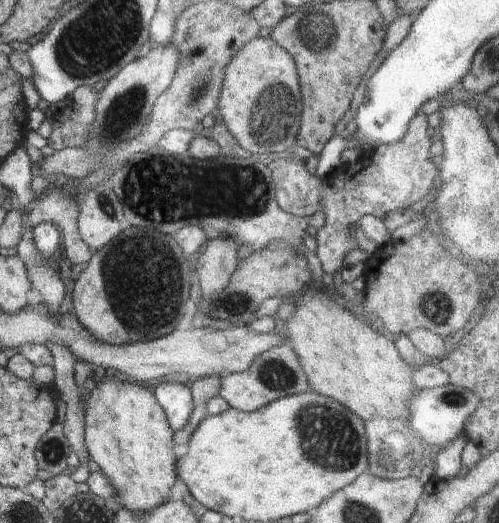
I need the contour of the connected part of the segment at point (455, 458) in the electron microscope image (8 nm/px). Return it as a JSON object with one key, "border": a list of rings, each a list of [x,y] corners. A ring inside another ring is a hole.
{"border":[[[461,433],[451,443],[445,443],[445,447],[435,450],[433,459],[436,461],[437,466],[434,477],[441,479],[441,481],[449,481],[449,479],[455,479],[457,475],[463,472],[461,453],[463,453],[463,448],[467,445],[467,440],[466,435]]]}

